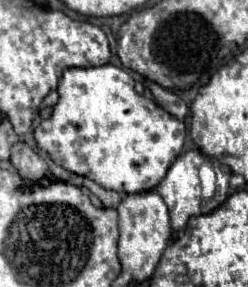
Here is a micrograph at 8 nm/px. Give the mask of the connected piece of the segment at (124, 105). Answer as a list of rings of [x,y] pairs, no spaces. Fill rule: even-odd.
[[[117,65],[101,67],[69,67],[59,77],[59,101],[53,115],[35,127],[37,147],[47,153],[59,167],[95,181],[105,189],[119,193],[143,193],[155,189],[165,177],[169,165],[185,143],[185,125],[177,117],[161,109],[153,99],[135,93],[133,77]]]

